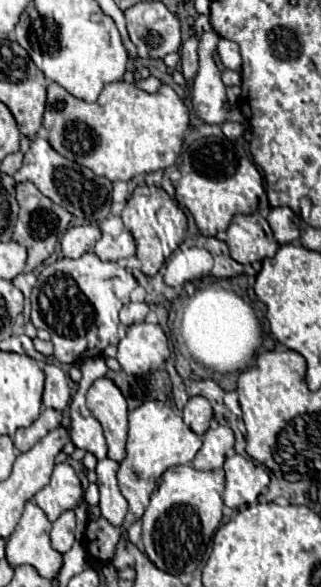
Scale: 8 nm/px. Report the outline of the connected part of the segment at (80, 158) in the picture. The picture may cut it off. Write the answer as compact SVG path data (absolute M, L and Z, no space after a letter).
M116 81L106 85L94 103L76 99L58 83L48 85L44 127L50 133L52 149L110 181L130 181L136 175L174 165L188 123L188 107L166 83L150 95L132 83Z

